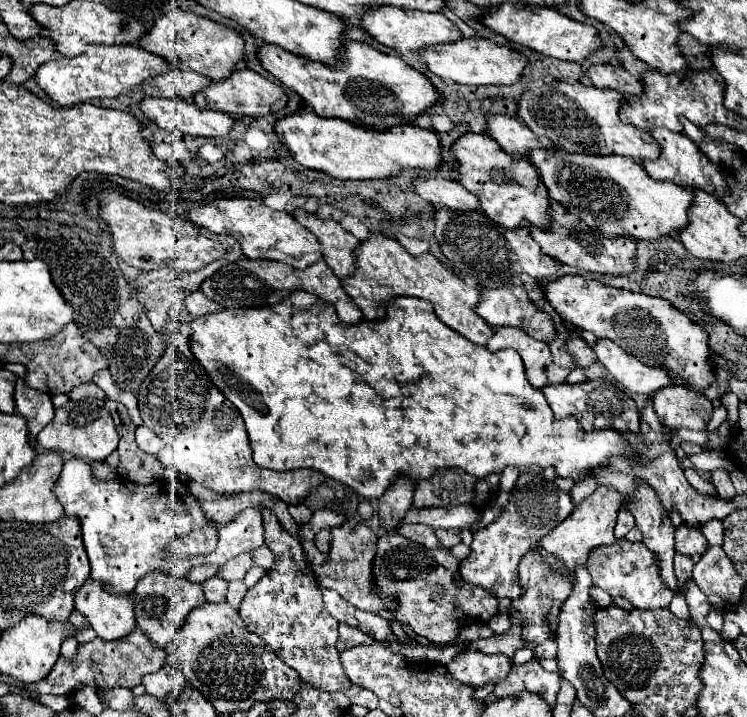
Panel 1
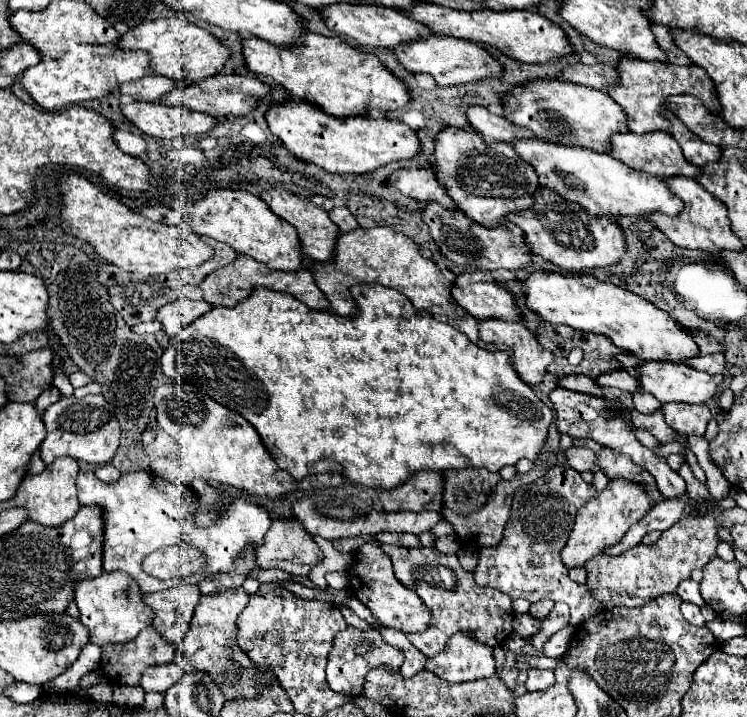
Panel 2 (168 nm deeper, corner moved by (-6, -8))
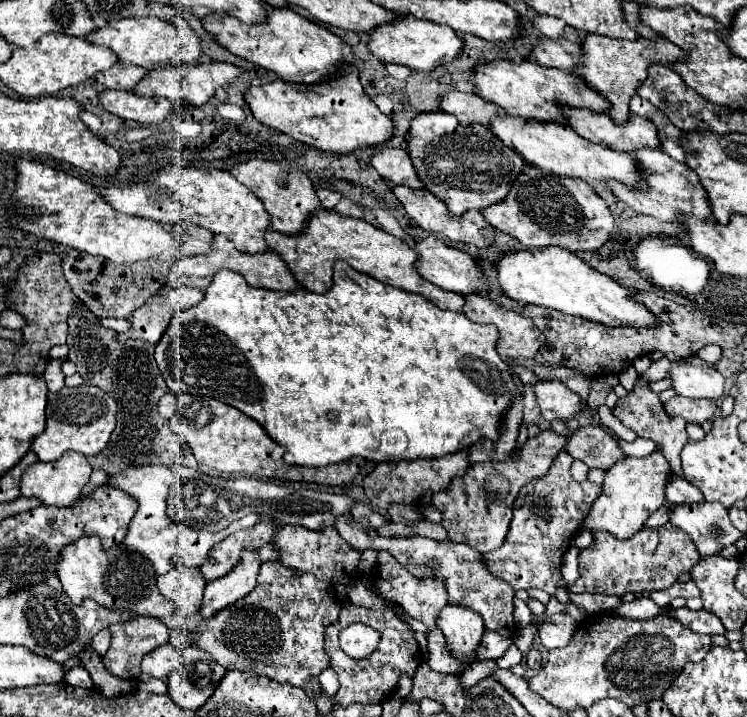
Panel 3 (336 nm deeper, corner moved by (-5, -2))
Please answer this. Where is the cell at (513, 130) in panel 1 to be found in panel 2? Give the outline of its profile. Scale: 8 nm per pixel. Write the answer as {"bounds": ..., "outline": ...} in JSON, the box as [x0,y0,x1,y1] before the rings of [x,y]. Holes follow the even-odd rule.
{"bounds":[467,105,515,143],"outline":[[[473,105],[467,109],[467,121],[469,125],[483,135],[483,141],[505,141],[511,143],[515,137],[515,125],[509,123],[505,117],[491,113],[485,107]]]}

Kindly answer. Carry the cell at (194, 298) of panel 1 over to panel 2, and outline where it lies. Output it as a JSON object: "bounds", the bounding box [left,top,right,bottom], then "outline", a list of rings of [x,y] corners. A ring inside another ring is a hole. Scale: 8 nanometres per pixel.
{"bounds":[155,297,211,337],"outline":[[[181,297],[181,299],[161,307],[157,311],[155,319],[161,323],[161,329],[169,337],[175,337],[185,325],[193,323],[197,317],[201,317],[209,309],[211,309],[211,305],[207,301],[193,301],[193,299]]]}

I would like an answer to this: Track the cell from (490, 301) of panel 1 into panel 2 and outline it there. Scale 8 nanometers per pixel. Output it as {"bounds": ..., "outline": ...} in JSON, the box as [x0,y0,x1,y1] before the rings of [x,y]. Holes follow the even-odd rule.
{"bounds":[451,271,521,321],"outline":[[[483,271],[457,273],[451,289],[453,299],[475,319],[503,319],[521,321],[521,311],[513,301],[513,295],[499,283],[491,281]]]}

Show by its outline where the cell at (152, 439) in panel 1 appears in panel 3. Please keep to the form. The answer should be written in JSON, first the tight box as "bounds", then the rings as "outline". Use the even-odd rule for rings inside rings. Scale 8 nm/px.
{"bounds":[157,393,178,419],"outline":[[[166,393],[158,402],[157,410],[158,413],[166,419],[172,417],[178,410],[177,396],[171,393]]]}

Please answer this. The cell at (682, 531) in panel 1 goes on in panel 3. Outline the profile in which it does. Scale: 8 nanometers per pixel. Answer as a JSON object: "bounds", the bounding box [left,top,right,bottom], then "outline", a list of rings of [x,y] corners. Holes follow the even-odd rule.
{"bounds":[570,523,700,595],"outline":[[[666,523],[658,529],[640,529],[630,539],[616,539],[610,533],[594,533],[594,547],[580,551],[580,579],[570,585],[572,593],[606,593],[606,595],[626,595],[626,593],[652,593],[672,587],[680,573],[690,571],[698,561],[700,553],[694,541],[678,527]]]}

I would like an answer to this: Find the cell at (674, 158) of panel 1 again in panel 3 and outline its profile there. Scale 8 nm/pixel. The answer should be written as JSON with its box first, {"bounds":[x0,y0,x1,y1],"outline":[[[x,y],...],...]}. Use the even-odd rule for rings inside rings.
{"bounds":[566,109,662,153],"outline":[[[566,109],[566,117],[574,121],[574,125],[570,127],[578,131],[578,135],[588,139],[590,143],[604,145],[620,153],[660,149],[662,145],[656,125],[638,115],[630,115],[630,121],[626,125],[616,125],[614,121],[610,121],[610,115],[582,113],[580,109]]]}

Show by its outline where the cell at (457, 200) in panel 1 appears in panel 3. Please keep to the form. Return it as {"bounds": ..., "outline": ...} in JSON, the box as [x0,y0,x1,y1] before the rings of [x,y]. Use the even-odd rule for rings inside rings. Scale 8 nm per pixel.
{"bounds":[372,149,424,189],"outline":[[[382,149],[372,157],[374,169],[392,185],[408,185],[412,189],[424,189],[410,155],[404,149]]]}

